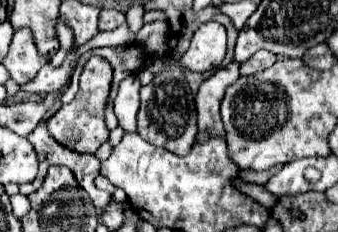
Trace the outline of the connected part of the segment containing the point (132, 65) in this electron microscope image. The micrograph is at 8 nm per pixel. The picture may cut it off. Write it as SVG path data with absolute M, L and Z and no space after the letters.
M122 45L122 47L96 47L96 49L90 49L88 53L82 55L82 59L88 59L92 55L98 55L98 57L104 57L110 61L112 69L114 69L114 79L112 79L112 91L110 91L110 103L108 103L108 115L106 115L106 125L108 129L112 131L116 125L118 125L118 119L114 115L114 97L116 97L116 91L118 91L118 83L128 77L128 75L136 75L142 65L144 65L144 59L142 59L142 49L138 45Z

